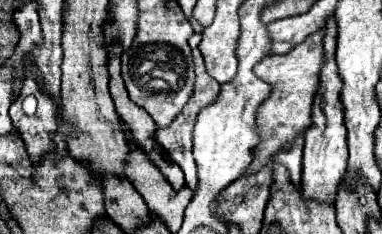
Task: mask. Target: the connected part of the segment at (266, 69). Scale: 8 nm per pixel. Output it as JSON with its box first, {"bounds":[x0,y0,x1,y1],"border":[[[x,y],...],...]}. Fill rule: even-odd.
{"bounds":[246,30,324,172],"border":[[[318,30],[302,44],[294,46],[292,52],[282,56],[266,56],[262,64],[254,66],[258,78],[266,80],[272,92],[266,104],[258,108],[258,136],[262,136],[262,144],[254,150],[254,162],[250,162],[250,168],[246,168],[246,172],[258,172],[258,168],[262,168],[262,164],[266,164],[266,160],[270,160],[270,156],[280,150],[280,146],[294,140],[294,132],[302,132],[302,128],[308,128],[312,124],[312,100],[320,86],[320,66],[324,62],[322,36],[324,32]]]}

